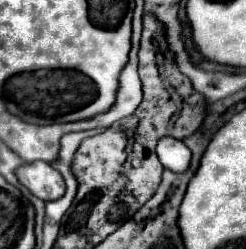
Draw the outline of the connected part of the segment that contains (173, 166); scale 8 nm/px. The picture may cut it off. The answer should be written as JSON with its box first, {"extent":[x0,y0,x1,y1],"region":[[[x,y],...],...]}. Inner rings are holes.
{"extent":[157,137,191,173],"region":[[[163,137],[157,143],[157,157],[165,169],[173,173],[185,173],[185,169],[189,169],[191,151],[183,141],[173,137]]]}

